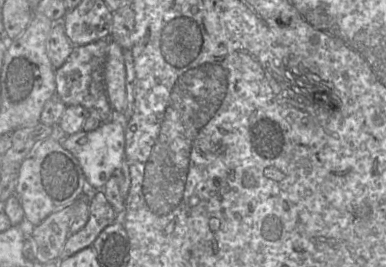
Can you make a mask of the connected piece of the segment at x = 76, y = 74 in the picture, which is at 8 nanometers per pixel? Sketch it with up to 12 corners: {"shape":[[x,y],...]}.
{"shape":[[110,39],[74,45],[55,69],[56,96],[102,122]]}

